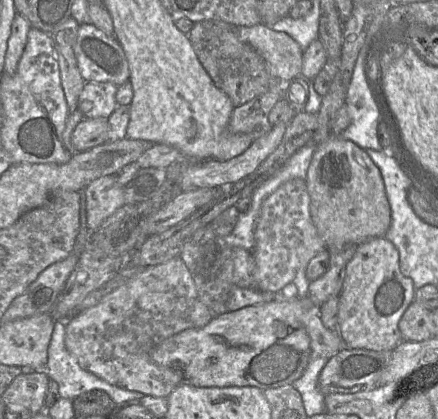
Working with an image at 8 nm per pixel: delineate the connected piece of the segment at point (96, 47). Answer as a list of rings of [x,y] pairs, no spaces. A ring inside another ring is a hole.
[[[92,23],[79,25],[74,53],[86,82],[111,82],[119,87],[130,79],[129,63],[120,43]]]

